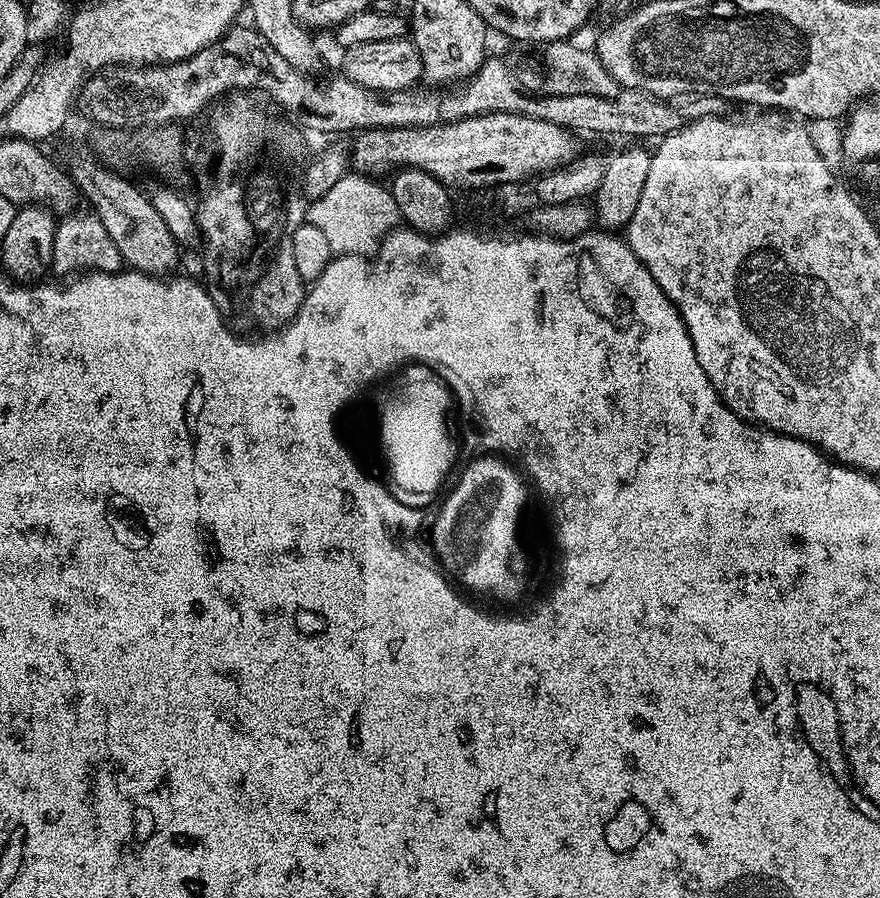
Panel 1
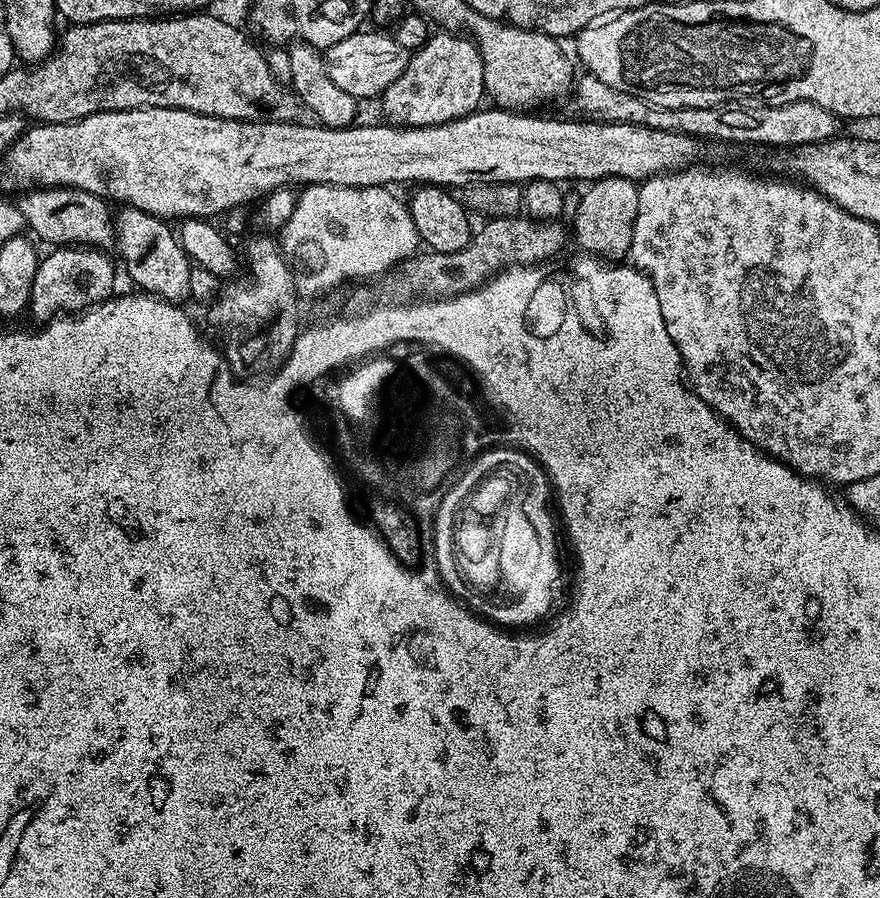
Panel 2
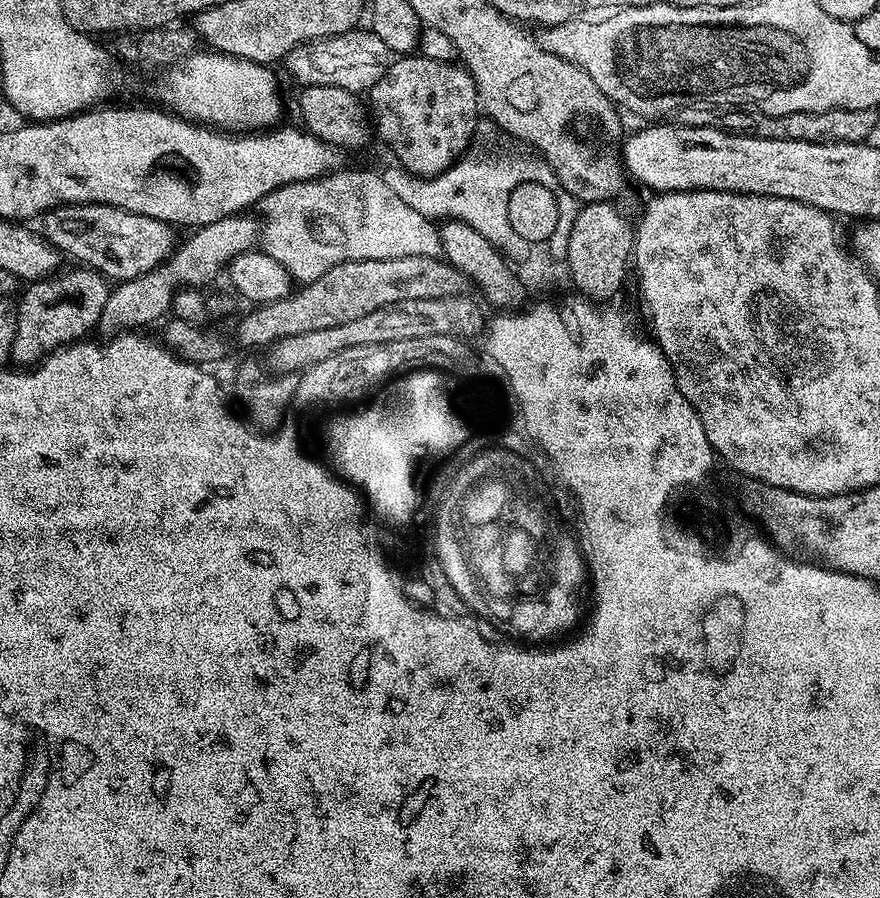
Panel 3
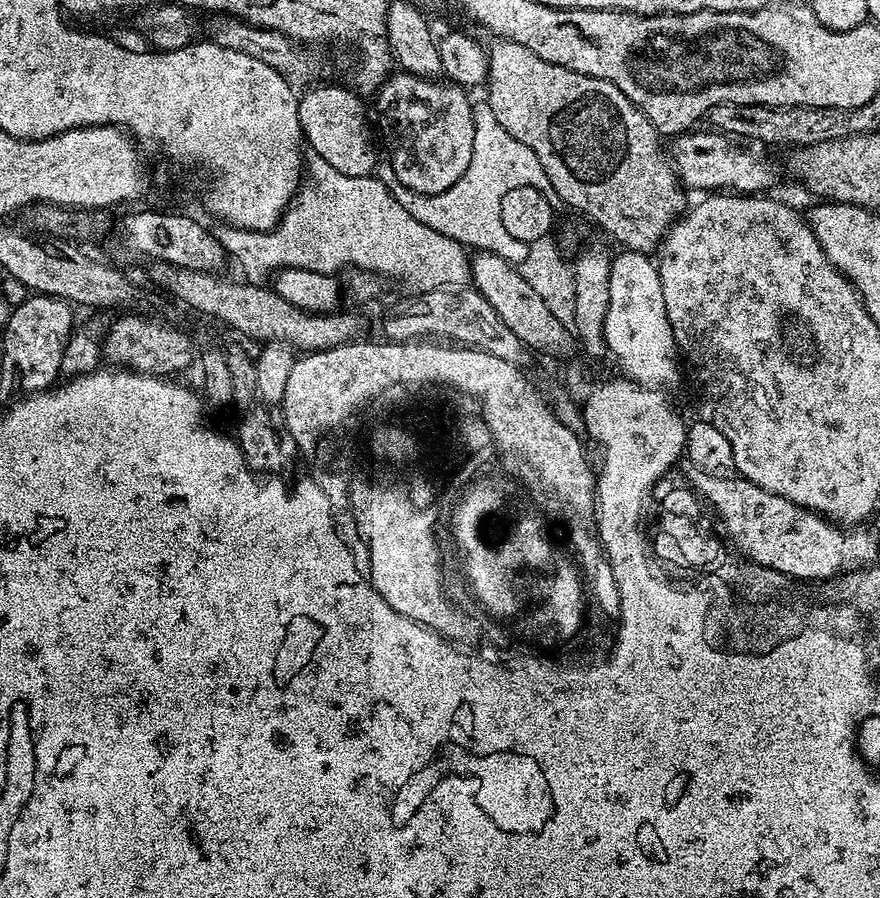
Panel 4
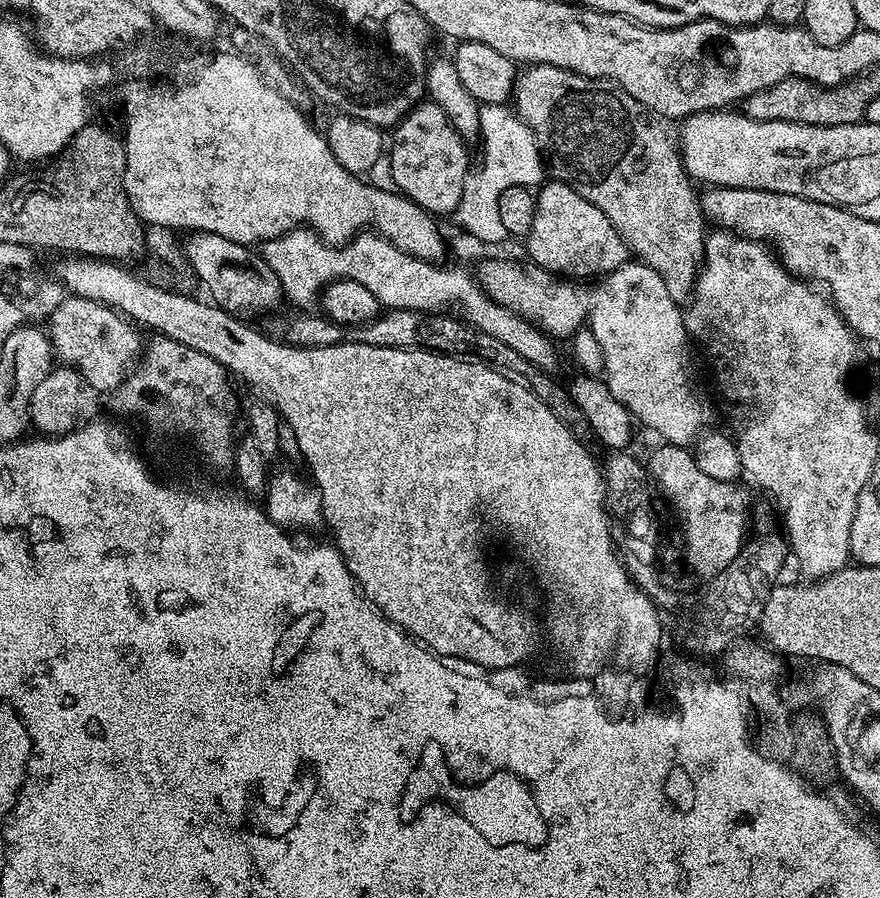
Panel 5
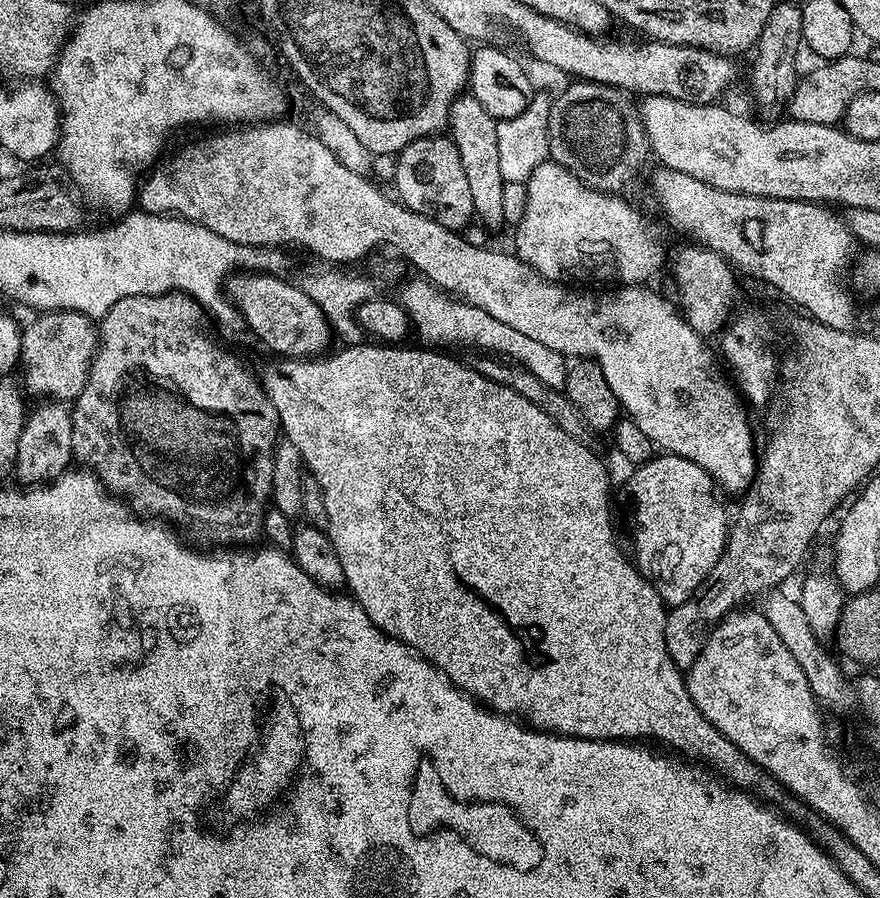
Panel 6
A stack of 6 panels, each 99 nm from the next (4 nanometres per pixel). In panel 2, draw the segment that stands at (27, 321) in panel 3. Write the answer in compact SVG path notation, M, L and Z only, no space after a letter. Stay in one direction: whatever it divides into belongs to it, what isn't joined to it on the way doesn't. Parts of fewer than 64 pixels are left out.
M56 246L51 249L52 253L49 256L45 255L43 259L41 259L40 265L38 266L38 270L34 274L34 286L32 287L32 302L30 305L30 313L32 312L32 316L36 320L36 322L47 322L55 317L62 316L65 314L75 314L78 312L84 311L85 308L91 308L94 304L101 304L104 300L112 299L114 293L117 291L116 288L116 266L118 270L118 264L115 260L111 260L110 257L107 256L108 252L101 250L95 247L87 247L87 246Z

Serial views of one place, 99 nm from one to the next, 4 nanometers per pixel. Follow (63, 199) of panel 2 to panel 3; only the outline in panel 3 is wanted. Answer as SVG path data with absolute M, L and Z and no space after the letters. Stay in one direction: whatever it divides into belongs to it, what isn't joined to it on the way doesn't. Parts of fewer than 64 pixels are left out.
M64 204L44 213L40 223L48 243L112 282L121 283L152 271L172 251L170 240L174 230L171 225L109 204Z

